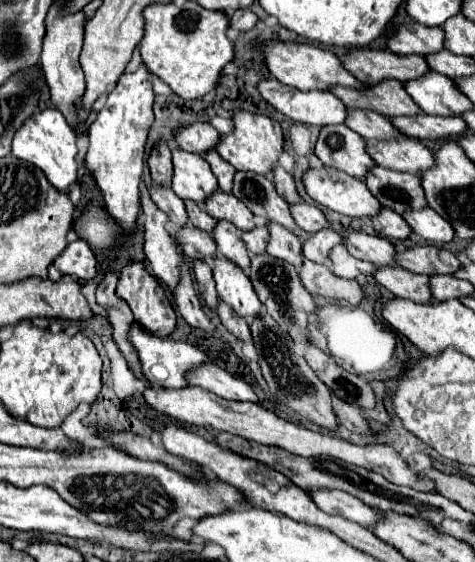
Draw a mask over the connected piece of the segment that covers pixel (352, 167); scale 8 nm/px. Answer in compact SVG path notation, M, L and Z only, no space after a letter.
M345 124L323 126L315 144L315 154L319 156L323 166L343 170L349 176L361 180L375 164L371 156L365 152L363 138L349 130Z

